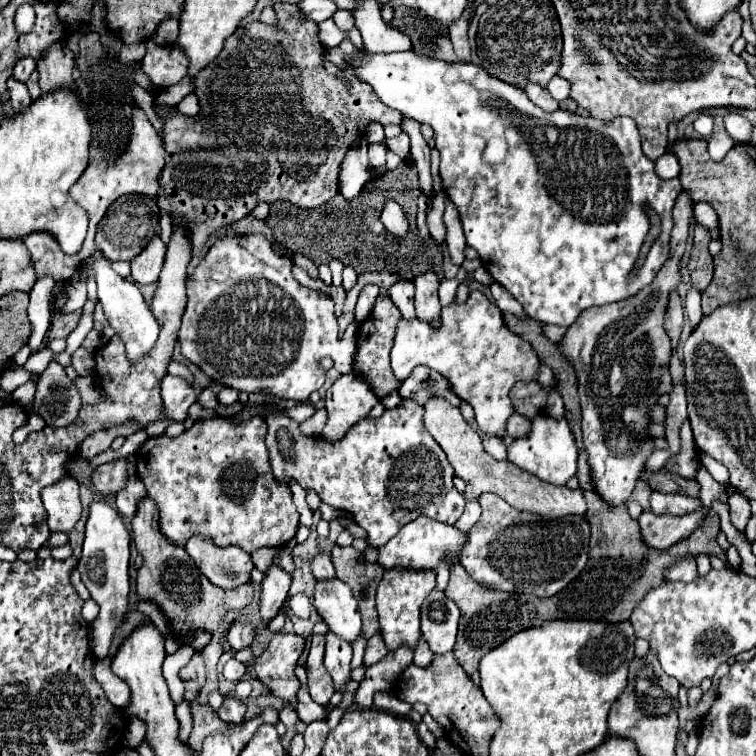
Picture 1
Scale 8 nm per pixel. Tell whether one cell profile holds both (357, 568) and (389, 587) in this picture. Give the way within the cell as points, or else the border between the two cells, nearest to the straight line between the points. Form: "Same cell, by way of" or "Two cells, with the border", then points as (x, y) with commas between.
Two cells, with the border (380, 632), (380, 623), (376, 606), (376, 590), (379, 586), (379, 583), (381, 582), (381, 579), (383, 578), (384, 570)

